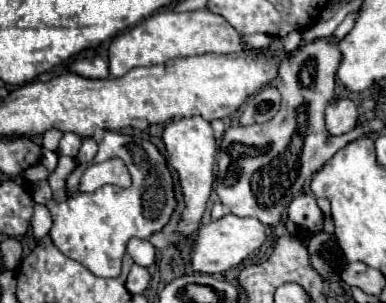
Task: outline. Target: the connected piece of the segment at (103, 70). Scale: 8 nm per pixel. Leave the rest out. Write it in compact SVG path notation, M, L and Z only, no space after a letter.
M100 55L91 59L75 59L70 62L68 69L84 78L108 78L108 62L102 60Z

